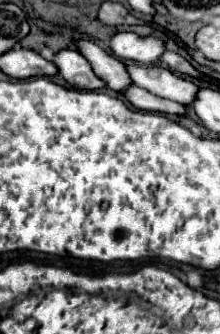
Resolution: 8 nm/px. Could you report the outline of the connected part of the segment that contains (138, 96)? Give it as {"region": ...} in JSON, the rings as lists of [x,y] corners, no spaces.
{"region":[[[130,83],[122,91],[122,95],[140,111],[156,111],[156,113],[164,113],[164,115],[182,115],[184,113],[182,105],[178,105],[174,101],[168,101],[168,99],[162,99],[158,95],[152,95],[146,89],[140,89],[134,83]]]}

